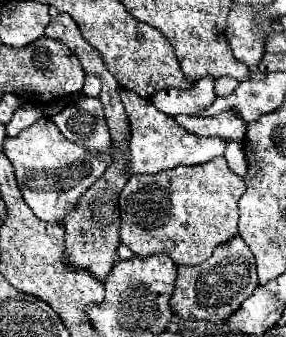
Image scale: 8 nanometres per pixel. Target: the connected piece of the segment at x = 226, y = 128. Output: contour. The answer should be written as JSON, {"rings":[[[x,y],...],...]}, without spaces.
{"rings":[[[223,112],[215,118],[199,118],[189,114],[177,114],[173,116],[179,126],[183,126],[187,132],[195,136],[219,136],[223,140],[235,140],[245,142],[245,130],[247,124],[233,112]]]}

